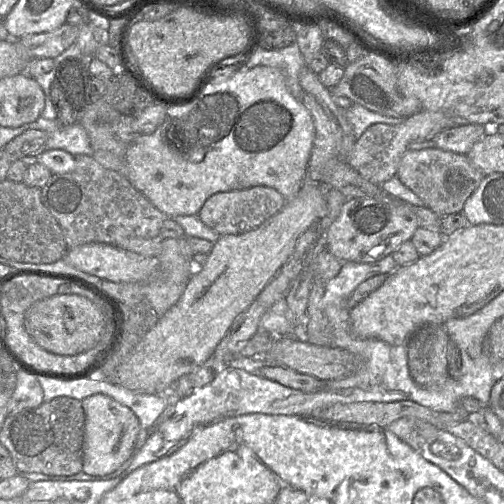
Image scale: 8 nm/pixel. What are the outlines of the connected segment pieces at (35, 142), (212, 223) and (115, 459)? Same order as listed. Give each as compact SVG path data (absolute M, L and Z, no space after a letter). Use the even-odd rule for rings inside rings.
M39 117L24 124L24 132L4 148L11 163L24 156L39 156L47 150L61 149L72 155L93 156L93 148L86 130L80 123L62 125L57 119Z
M253 186L213 194L201 207L198 217L221 236L242 234L260 226L279 212L285 203L285 198L276 189L268 186Z
M102 394L89 396L81 402L85 415L82 472L91 476L110 474L132 453L139 433L139 421L127 406Z

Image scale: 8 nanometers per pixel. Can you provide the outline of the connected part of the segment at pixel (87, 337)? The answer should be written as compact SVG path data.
M53 295L34 303L25 313L25 328L43 349L58 355L76 355L91 349L103 336L105 317L93 302L79 295Z

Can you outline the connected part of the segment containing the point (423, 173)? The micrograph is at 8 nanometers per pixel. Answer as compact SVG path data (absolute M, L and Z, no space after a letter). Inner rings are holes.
M438 148L407 151L399 163L396 176L423 201L425 207L440 217L461 212L466 200L485 177L466 155Z

